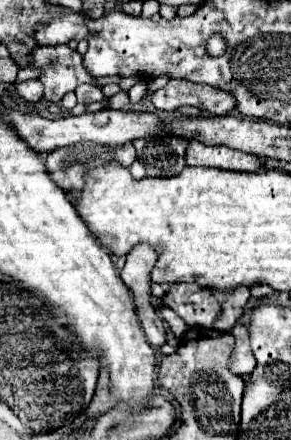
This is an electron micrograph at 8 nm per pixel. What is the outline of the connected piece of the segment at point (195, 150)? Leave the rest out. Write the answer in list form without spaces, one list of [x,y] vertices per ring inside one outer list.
[[[190,141],[186,147],[188,167],[216,167],[228,171],[260,171],[262,161],[256,155],[240,153],[228,147],[208,147],[198,141]]]

